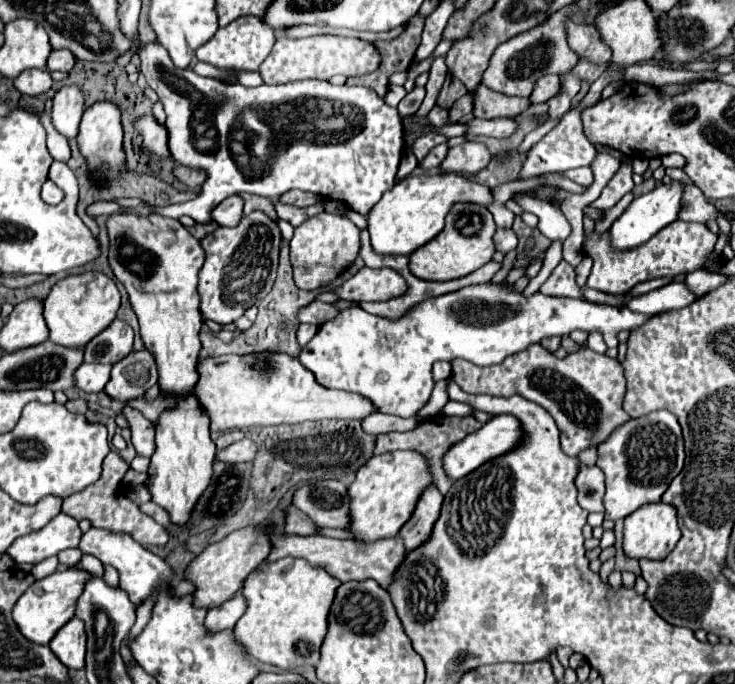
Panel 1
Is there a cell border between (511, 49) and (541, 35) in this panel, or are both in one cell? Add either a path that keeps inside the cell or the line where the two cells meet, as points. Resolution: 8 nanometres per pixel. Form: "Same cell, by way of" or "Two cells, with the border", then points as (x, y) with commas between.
Same cell, by way of (524, 42)

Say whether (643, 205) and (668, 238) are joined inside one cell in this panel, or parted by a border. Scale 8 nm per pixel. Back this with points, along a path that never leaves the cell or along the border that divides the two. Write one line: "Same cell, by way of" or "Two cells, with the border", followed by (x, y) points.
Two cells, with the border (609, 231), (614, 248), (627, 250), (647, 242), (654, 234), (657, 234), (668, 224), (672, 224), (672, 222), (679, 219)

